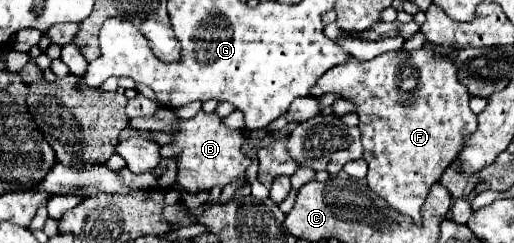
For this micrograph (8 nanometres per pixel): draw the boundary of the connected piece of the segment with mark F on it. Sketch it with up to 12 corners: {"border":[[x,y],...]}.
{"border":[[391,51],[311,95],[357,105],[367,183],[421,219],[477,129],[453,61]]}

